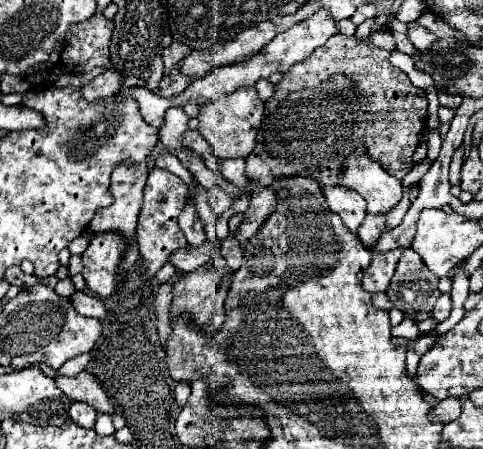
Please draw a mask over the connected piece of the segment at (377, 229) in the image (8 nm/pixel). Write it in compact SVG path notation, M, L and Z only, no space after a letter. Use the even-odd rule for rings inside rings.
M366 215L366 218L362 221L362 227L358 229L360 243L366 245L366 247L372 247L374 241L380 239L384 223L386 223L386 215Z

